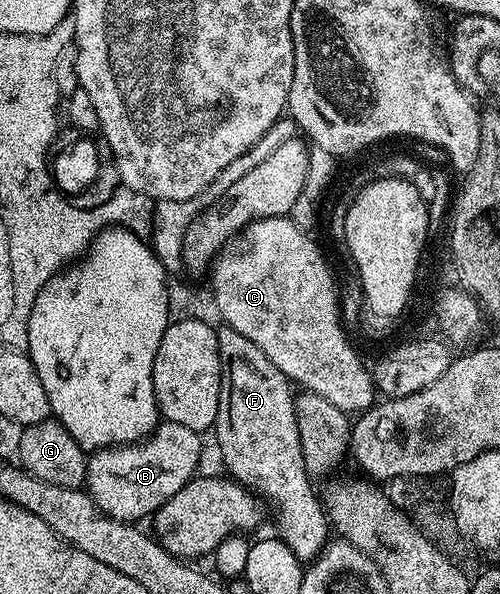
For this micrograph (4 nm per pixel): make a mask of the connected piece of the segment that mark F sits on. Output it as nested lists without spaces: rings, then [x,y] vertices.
[[[220,328],[217,347],[223,364],[221,399],[213,426],[219,457],[234,480],[275,508],[279,516],[278,536],[299,561],[310,563],[329,544],[329,518],[320,494],[318,497],[311,486],[313,477],[305,467],[305,455],[301,455],[292,382],[241,331]]]

